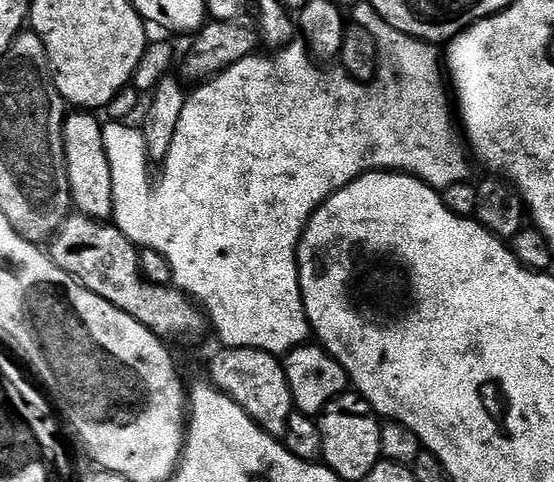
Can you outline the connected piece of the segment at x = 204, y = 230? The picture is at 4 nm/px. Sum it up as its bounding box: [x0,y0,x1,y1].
[103,21,472,356]

